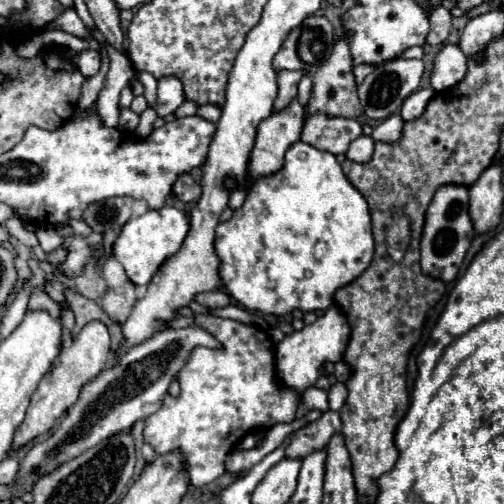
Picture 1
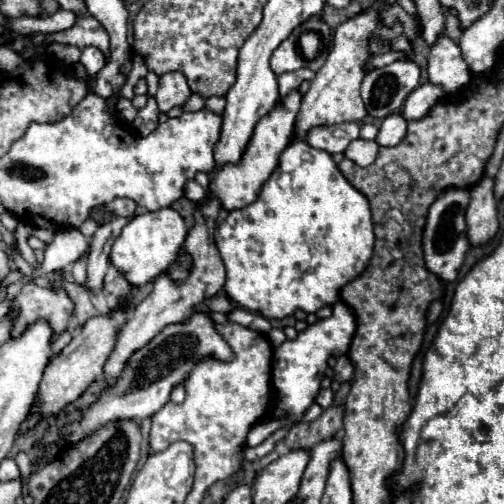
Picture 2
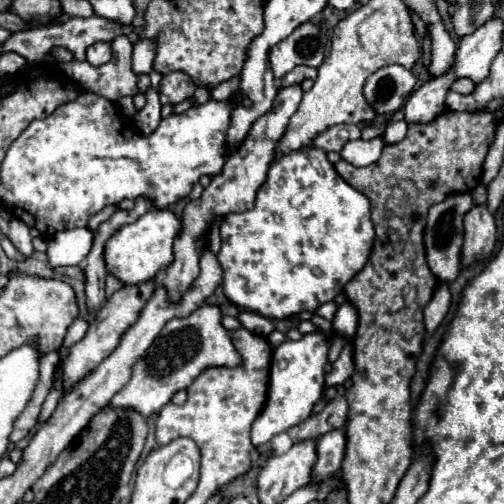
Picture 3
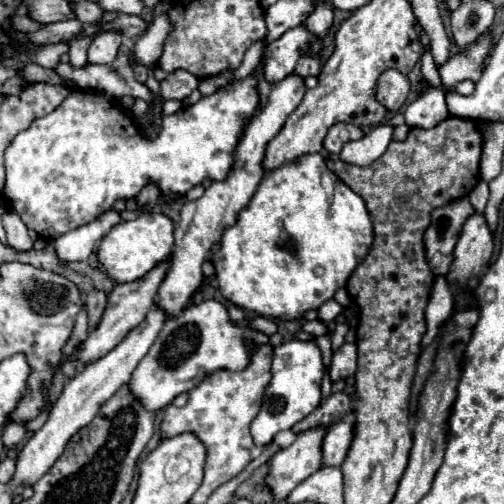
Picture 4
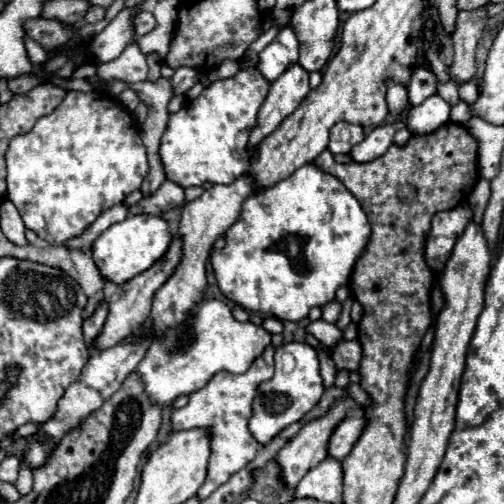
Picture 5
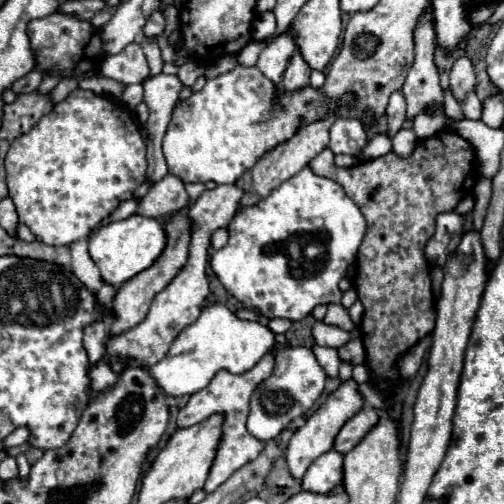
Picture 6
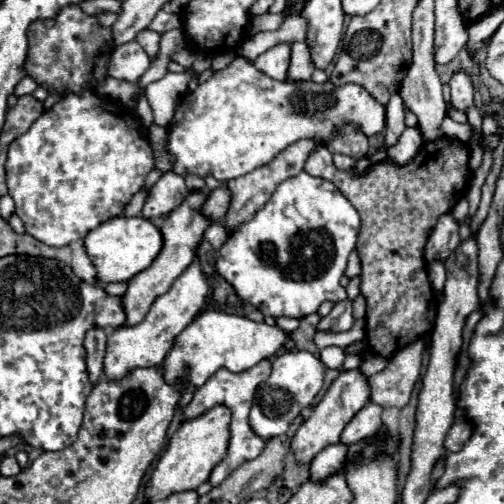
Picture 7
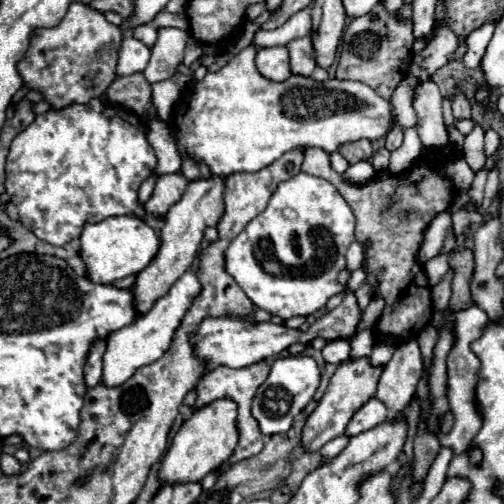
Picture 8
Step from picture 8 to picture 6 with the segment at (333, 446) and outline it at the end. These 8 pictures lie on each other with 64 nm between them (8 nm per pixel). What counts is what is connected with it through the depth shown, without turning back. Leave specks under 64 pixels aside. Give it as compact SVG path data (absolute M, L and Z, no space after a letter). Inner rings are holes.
M336 450L320 456L304 474L302 490L314 494L332 494L342 484L342 460L344 456Z

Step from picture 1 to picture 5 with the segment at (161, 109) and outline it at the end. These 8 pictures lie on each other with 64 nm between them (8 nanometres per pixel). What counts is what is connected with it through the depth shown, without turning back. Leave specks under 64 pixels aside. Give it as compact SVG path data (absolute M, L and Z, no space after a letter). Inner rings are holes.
M176 68L170 82L172 82L172 90L174 90L176 96L186 94L198 82L198 70L194 70L194 68Z

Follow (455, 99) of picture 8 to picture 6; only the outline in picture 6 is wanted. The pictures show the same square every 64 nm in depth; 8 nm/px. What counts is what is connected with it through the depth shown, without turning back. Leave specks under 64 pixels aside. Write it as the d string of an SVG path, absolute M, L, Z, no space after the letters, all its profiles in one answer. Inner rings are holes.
M464 54L456 58L452 70L450 70L450 88L458 100L462 100L472 88L476 86L476 74L472 60Z

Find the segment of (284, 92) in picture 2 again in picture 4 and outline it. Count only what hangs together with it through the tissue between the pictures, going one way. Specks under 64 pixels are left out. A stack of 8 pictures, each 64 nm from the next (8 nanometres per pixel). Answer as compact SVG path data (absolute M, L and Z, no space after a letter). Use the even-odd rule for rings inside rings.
M300 58L300 64L296 64L294 74L300 78L308 78L308 76L318 76L320 72L320 58Z

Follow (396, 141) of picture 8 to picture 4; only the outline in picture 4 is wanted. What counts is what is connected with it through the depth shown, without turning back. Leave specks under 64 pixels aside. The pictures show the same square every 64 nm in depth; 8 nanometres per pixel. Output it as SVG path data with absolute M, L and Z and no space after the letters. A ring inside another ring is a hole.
M388 68L376 80L376 100L390 112L398 112L410 94L410 80L406 74Z

